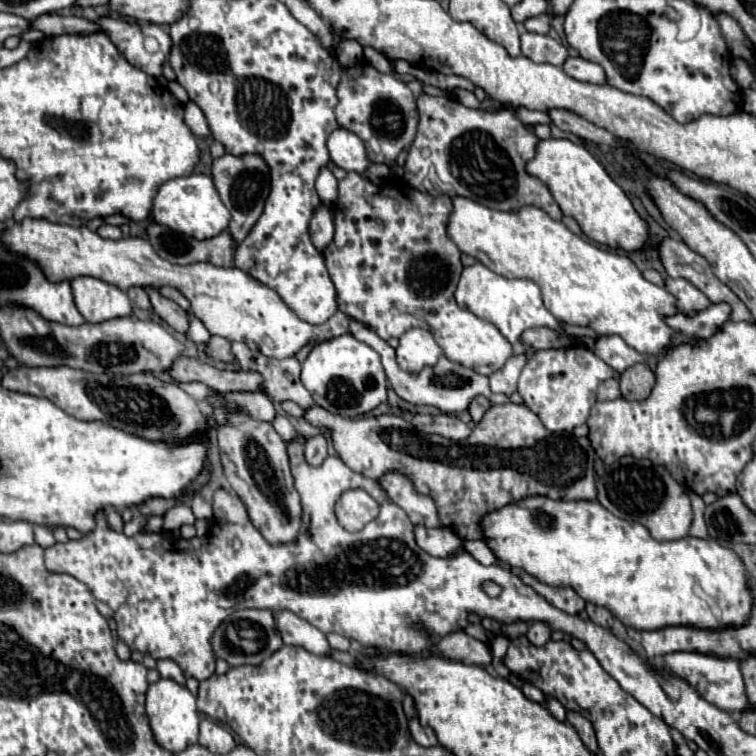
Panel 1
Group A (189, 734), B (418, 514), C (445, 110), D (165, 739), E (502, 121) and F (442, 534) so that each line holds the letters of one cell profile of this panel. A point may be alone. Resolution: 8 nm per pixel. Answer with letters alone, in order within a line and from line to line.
A D
B
C E
F

